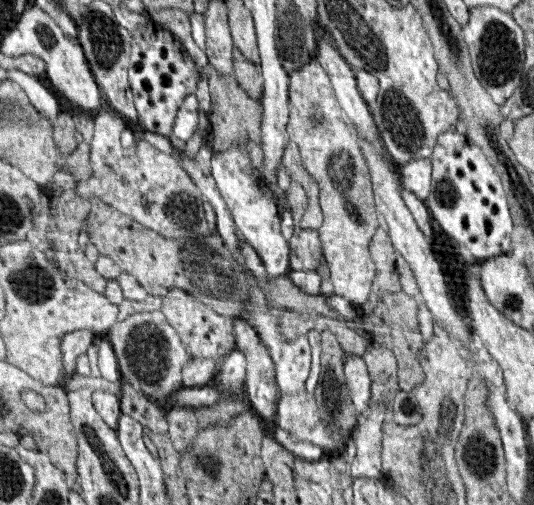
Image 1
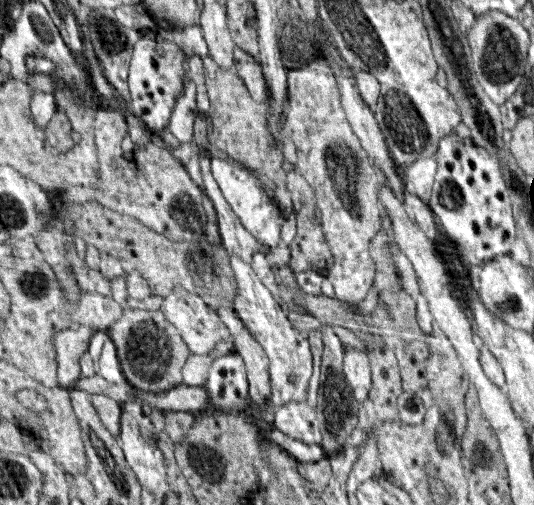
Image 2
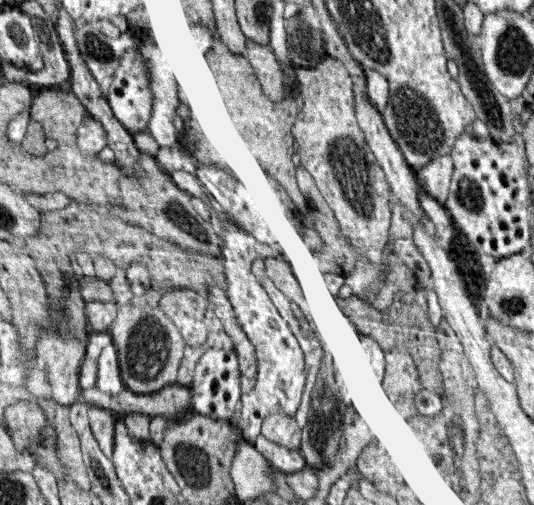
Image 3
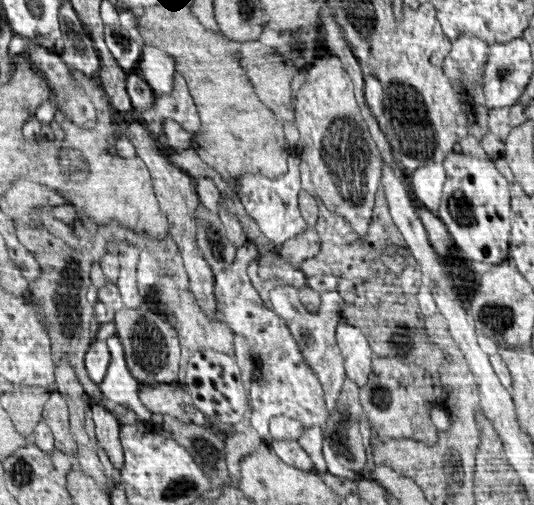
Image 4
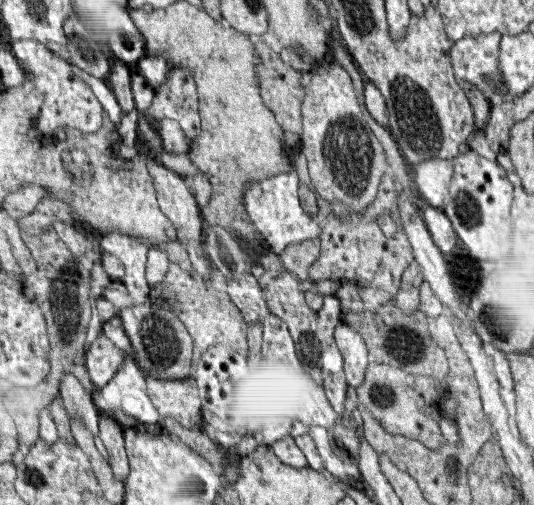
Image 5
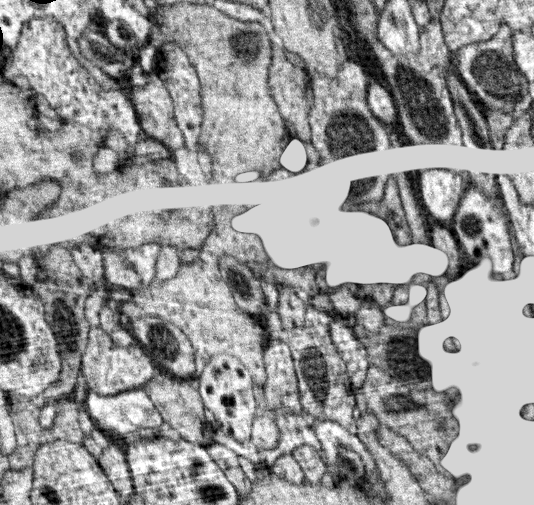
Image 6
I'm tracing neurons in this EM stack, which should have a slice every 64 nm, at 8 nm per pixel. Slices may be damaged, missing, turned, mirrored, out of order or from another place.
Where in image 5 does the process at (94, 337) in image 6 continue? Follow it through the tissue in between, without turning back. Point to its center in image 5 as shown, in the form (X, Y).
(104, 359)

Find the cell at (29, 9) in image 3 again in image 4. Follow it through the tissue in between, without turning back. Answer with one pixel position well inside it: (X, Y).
(81, 52)

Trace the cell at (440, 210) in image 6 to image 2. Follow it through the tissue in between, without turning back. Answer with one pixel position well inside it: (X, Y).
(418, 178)

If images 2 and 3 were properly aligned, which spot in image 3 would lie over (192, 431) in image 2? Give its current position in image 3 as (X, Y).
(180, 434)

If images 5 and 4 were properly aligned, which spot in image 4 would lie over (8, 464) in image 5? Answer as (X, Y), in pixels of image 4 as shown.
(2, 460)

